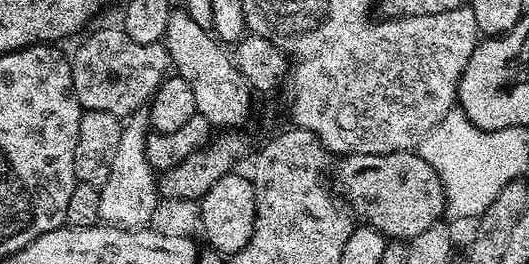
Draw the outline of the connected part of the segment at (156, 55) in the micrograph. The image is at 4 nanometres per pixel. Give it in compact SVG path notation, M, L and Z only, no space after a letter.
M116 27L116 29L100 29L97 33L92 33L80 46L76 49L76 54L71 54L70 60L72 62L72 90L78 99L81 110L93 109L94 111L106 111L113 113L114 116L124 119L129 115L137 112L141 107L147 106L152 92L160 86L161 81L164 80L166 74L170 69L170 62L168 60L168 51L160 43L134 43L134 39L130 39L130 35L126 35L123 28Z

